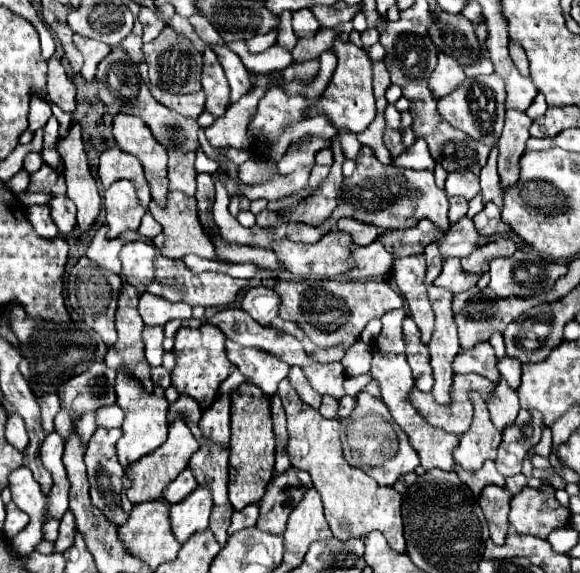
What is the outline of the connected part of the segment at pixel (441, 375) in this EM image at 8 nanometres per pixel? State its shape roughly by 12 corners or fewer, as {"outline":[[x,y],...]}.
{"outline":[[428,287],[436,325],[428,343],[434,401],[450,405],[460,351],[450,291]]}

